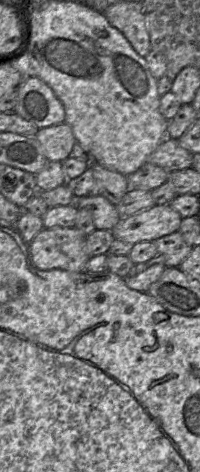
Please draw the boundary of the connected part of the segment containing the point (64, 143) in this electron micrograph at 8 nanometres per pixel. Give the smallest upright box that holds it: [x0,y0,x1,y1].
[35,123,76,161]

